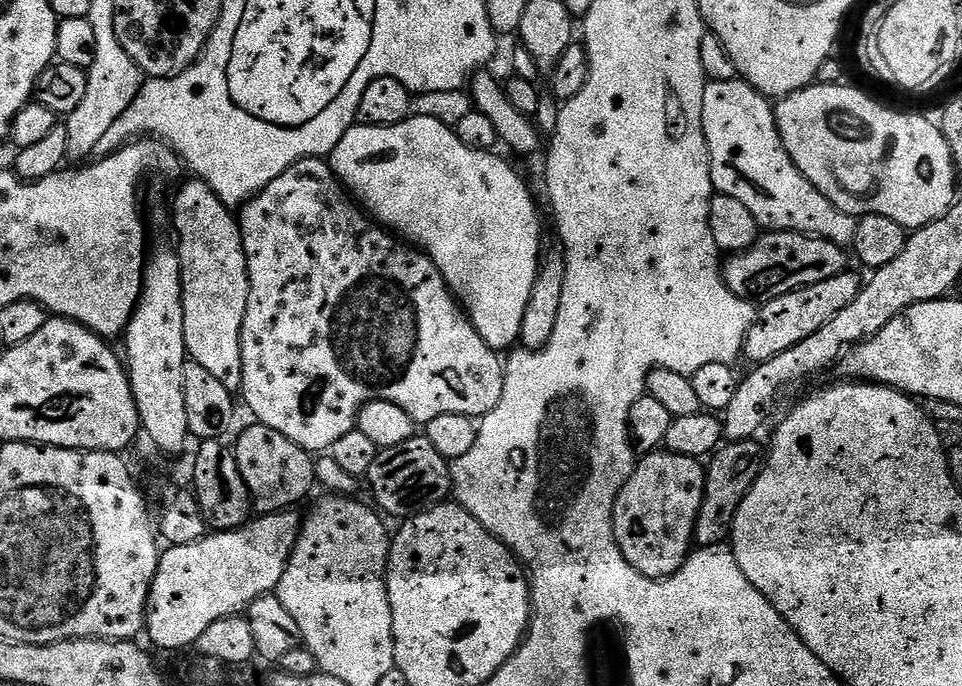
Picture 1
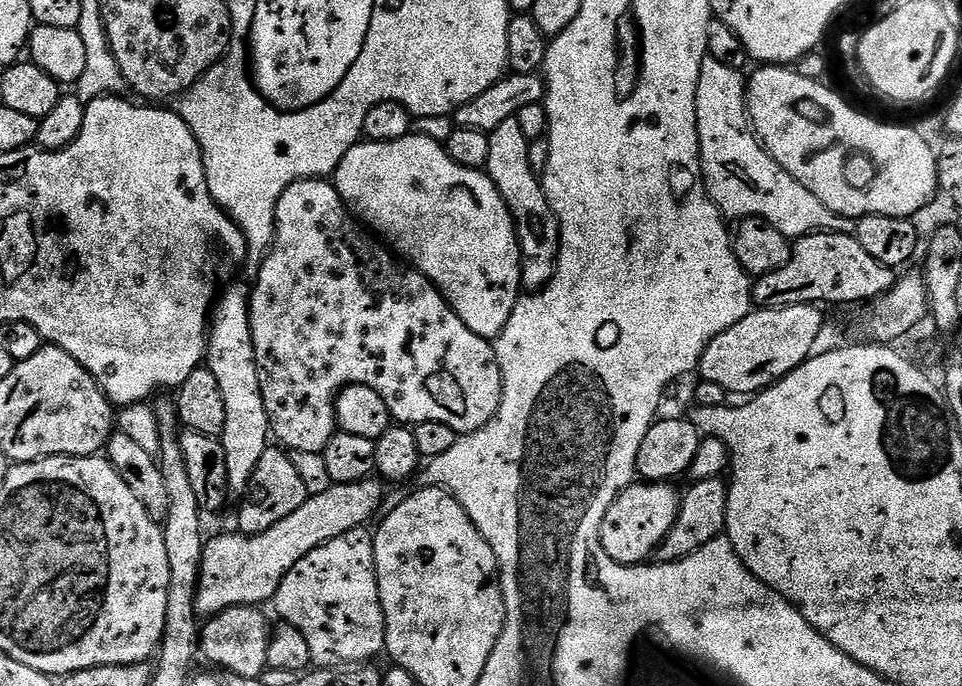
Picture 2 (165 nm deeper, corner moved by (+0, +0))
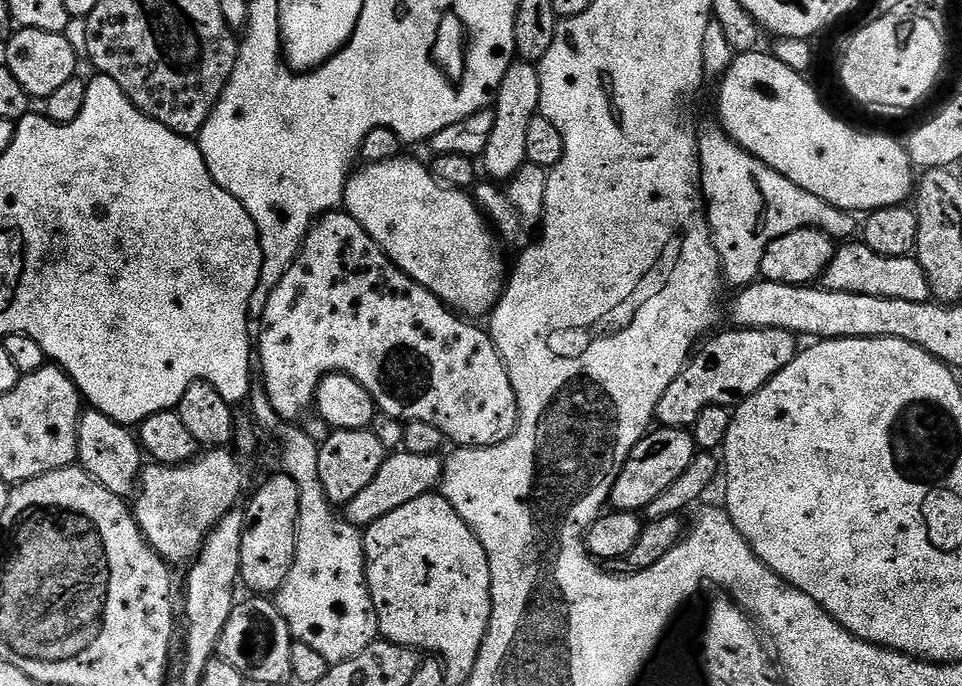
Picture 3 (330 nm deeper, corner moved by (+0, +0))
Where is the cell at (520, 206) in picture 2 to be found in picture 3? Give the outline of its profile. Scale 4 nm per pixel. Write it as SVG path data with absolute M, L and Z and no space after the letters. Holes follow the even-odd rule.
M514 62L502 78L502 86L494 97L494 128L482 157L482 168L496 180L507 182L528 163L526 158L526 129L540 110L540 69L535 63Z

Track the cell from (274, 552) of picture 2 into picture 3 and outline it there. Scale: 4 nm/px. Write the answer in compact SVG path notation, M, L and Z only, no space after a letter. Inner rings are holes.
M403 450L393 451L385 455L378 474L374 474L374 482L360 491L351 502L343 505L342 516L349 524L357 528L367 529L369 524L378 522L378 518L386 518L390 510L398 510L398 506L406 506L406 502L414 502L414 498L429 495L439 485L444 474L444 460L439 455L410 454Z

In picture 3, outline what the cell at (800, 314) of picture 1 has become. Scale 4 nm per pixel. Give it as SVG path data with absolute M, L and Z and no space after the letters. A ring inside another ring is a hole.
M733 327L731 331L717 331L708 338L713 340L705 339L699 345L698 351L685 364L684 371L674 378L674 382L670 382L670 390L662 394L654 419L657 425L688 428L696 421L698 414L710 406L717 404L731 409L739 405L744 397L762 390L762 386L776 377L798 351L797 337L786 330Z

